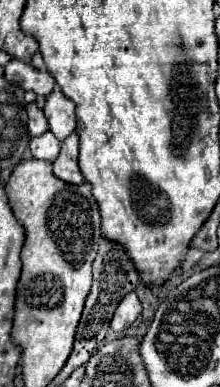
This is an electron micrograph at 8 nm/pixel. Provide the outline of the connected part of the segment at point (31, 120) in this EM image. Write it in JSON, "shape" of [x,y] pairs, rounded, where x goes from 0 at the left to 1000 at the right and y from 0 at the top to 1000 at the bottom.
{"shape":[[[127,269],[127,341],[145,357],[218,341],[218,310],[164,269]]]}

